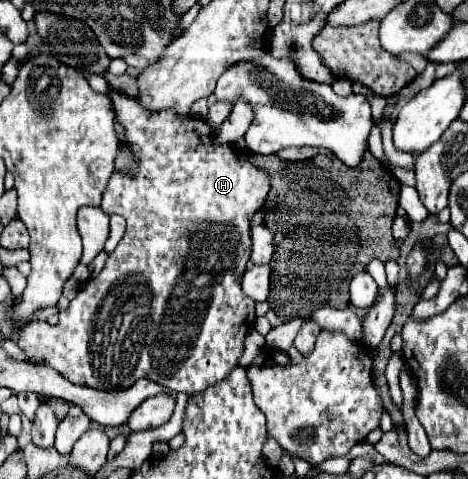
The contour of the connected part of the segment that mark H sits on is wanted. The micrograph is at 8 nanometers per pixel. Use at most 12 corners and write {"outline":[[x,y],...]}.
{"outline":[[111,91],[127,229],[19,347],[75,385],[195,395],[239,365],[269,177]]}

